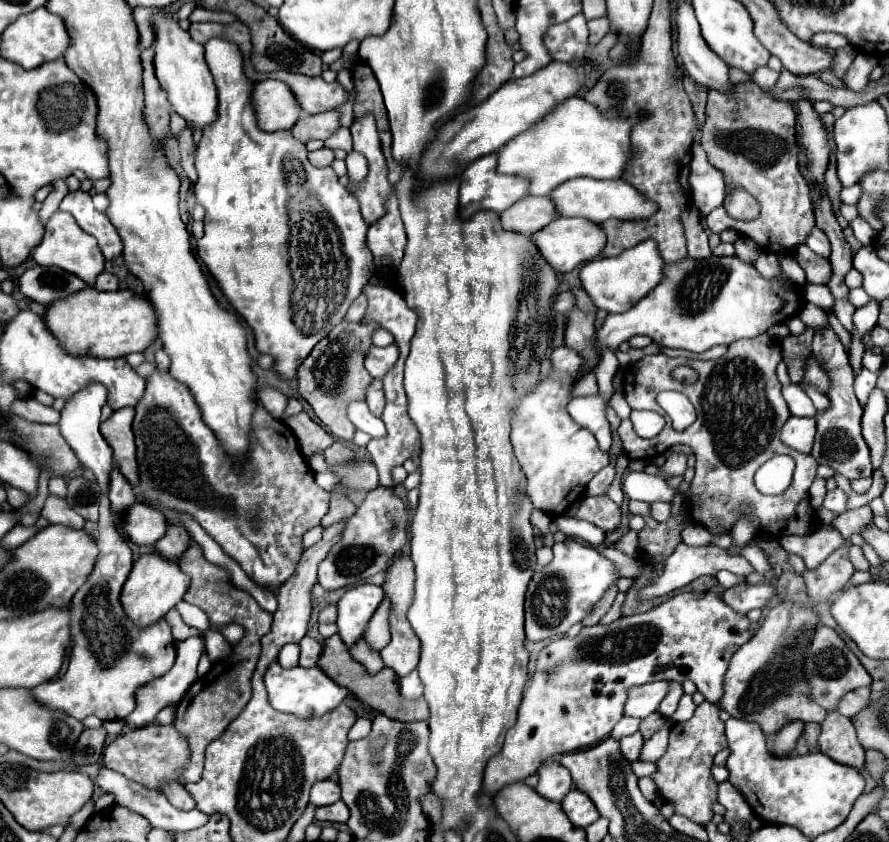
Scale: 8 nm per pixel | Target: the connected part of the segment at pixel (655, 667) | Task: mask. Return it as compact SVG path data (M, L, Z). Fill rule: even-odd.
M687 591L671 597L669 601L643 615L621 617L611 625L583 627L581 633L573 639L561 637L551 641L541 649L533 681L523 691L523 703L519 707L517 723L507 731L503 749L493 759L489 759L485 767L481 793L491 795L509 783L527 779L529 775L537 773L543 761L551 757L581 751L601 743L605 737L609 737L611 729L623 717L623 703L627 697L625 691L633 685L645 685L663 679L683 683L685 679L691 679L709 703L717 703L723 695L723 675L727 671L729 659L753 635L755 631L749 617L735 613L723 601L723 597L711 591Z

